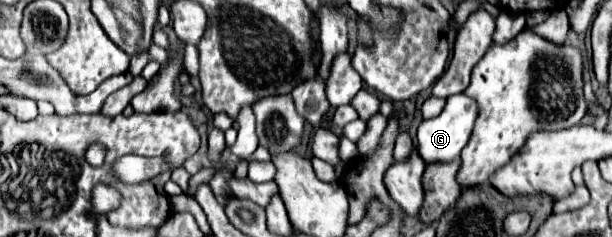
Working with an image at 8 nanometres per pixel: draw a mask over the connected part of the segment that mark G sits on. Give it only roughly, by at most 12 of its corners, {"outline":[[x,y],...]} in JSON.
{"outline":[[454,94],[418,128],[424,162],[458,160],[478,102]]}

